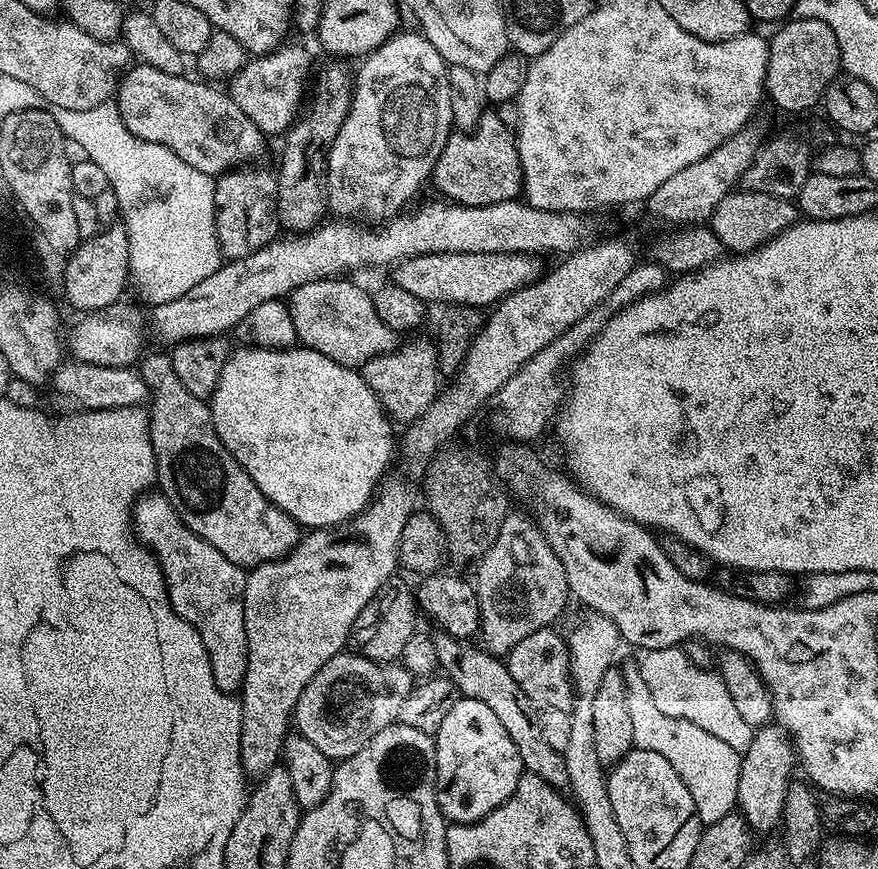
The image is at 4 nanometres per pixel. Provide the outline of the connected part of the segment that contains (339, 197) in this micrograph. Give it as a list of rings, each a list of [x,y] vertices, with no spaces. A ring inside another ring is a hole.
[[[419,31],[397,34],[391,40],[387,40],[380,48],[368,53],[363,57],[360,73],[357,71],[354,76],[354,87],[352,90],[352,102],[348,107],[342,130],[338,130],[338,138],[333,142],[332,148],[328,152],[328,171],[326,173],[326,208],[333,217],[354,218],[350,216],[369,216],[372,220],[383,221],[391,218],[401,211],[400,208],[432,175],[432,168],[438,162],[442,150],[446,146],[448,137],[453,131],[452,111],[450,110],[450,94],[448,88],[449,65],[440,57],[438,50],[434,50],[432,41],[428,40]]]

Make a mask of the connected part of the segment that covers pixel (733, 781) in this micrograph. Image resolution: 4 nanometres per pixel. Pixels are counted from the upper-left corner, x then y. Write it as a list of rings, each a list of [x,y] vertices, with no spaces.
[[[639,663],[623,665],[622,671],[626,678],[626,703],[634,725],[635,747],[662,754],[662,758],[666,758],[666,762],[670,762],[670,766],[678,770],[678,778],[686,782],[686,790],[690,790],[690,798],[694,798],[701,825],[718,822],[726,813],[737,807],[741,753],[722,742],[722,738],[714,738],[714,734],[702,730],[702,726],[694,726],[694,722],[662,714],[642,678]]]

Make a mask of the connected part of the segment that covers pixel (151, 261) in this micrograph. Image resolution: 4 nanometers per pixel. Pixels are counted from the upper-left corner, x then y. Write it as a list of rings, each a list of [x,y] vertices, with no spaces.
[[[105,102],[94,106],[90,110],[66,110],[65,108],[55,109],[54,119],[57,128],[65,137],[68,136],[81,148],[83,155],[87,159],[92,160],[98,166],[102,166],[102,174],[106,174],[110,185],[111,195],[116,195],[116,204],[120,207],[120,216],[122,225],[128,235],[128,264],[127,271],[130,273],[130,280],[133,284],[136,283],[140,287],[140,292],[146,299],[150,300],[151,305],[165,304],[174,298],[178,298],[182,294],[186,294],[194,286],[198,286],[198,282],[202,282],[202,278],[210,278],[210,274],[218,267],[218,245],[216,243],[216,180],[202,173],[199,170],[194,170],[194,167],[188,166],[182,158],[178,158],[176,153],[172,153],[164,144],[155,144],[152,141],[144,141],[140,137],[136,137],[123,124],[122,118],[119,116],[117,105],[112,102]]]

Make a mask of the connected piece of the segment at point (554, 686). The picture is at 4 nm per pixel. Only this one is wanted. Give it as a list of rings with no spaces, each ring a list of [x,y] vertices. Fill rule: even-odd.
[[[551,627],[539,628],[534,634],[522,638],[518,646],[514,646],[506,657],[506,663],[514,682],[518,682],[520,692],[530,698],[537,709],[553,708],[554,710],[569,711],[574,704],[574,685],[572,683],[572,657],[568,654],[568,645],[563,635],[552,632]]]

